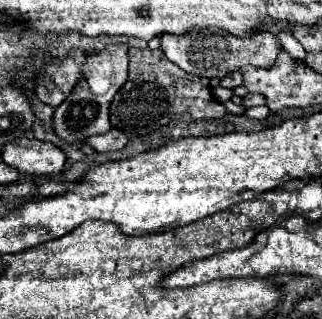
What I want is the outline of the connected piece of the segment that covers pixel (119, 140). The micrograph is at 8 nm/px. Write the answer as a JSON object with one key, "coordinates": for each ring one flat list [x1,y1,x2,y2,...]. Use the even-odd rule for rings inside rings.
{"coordinates":[[109,129,109,133,101,133,101,135,89,137,85,143,91,145,95,151,101,151,103,153,103,151,123,149,127,145,127,137,119,129]]}

